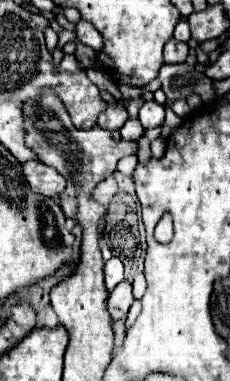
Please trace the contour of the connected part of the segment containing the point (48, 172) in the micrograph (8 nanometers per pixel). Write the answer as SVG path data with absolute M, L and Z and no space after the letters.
M39 160L25 162L23 174L33 192L49 196L49 198L59 196L63 192L63 188L67 186L67 178L63 174L59 174L55 168L47 166L47 164L41 164Z

